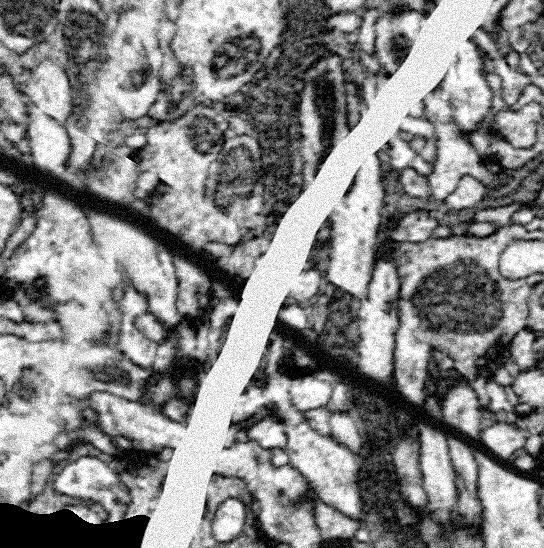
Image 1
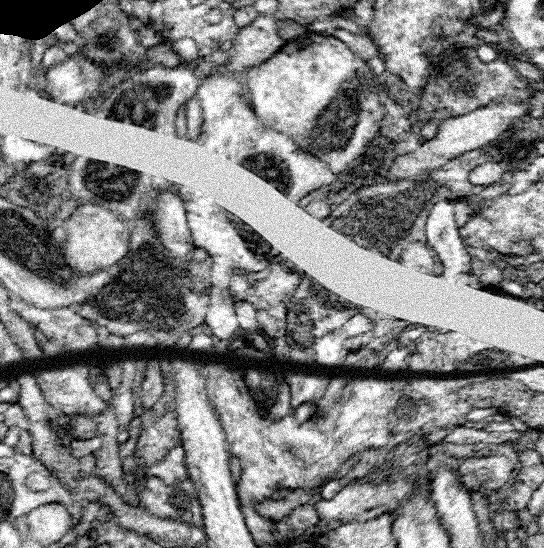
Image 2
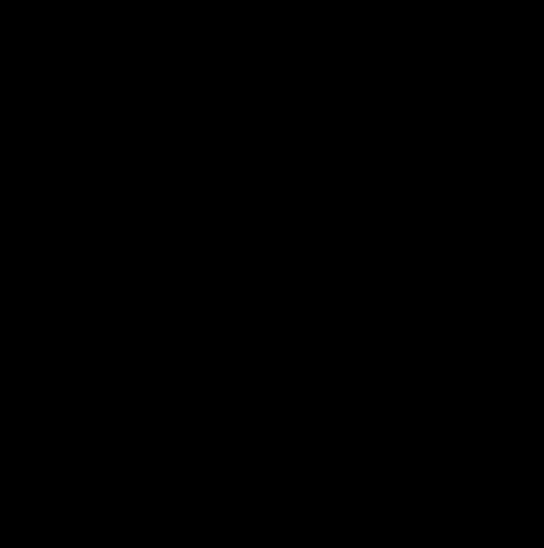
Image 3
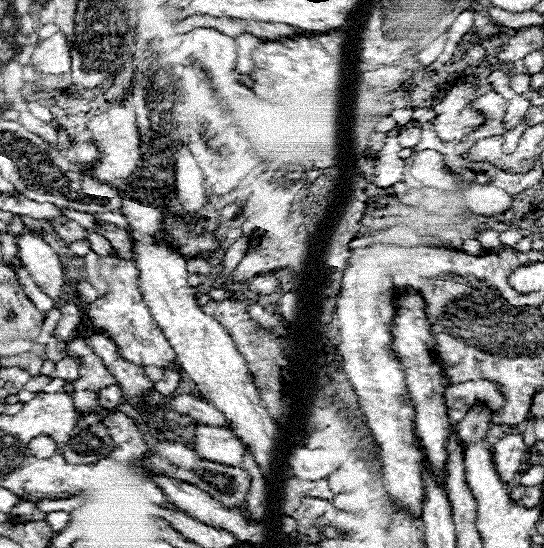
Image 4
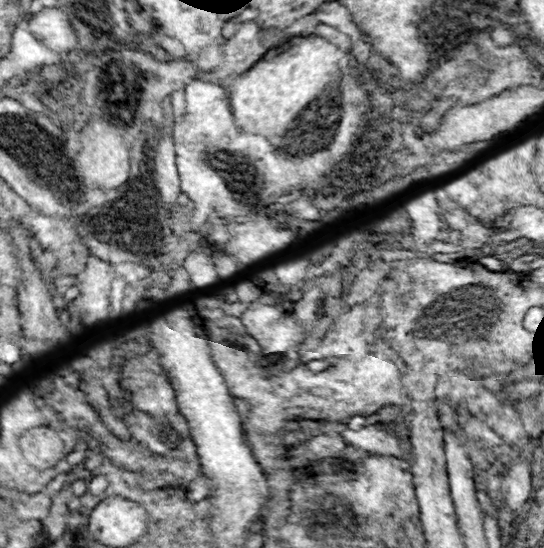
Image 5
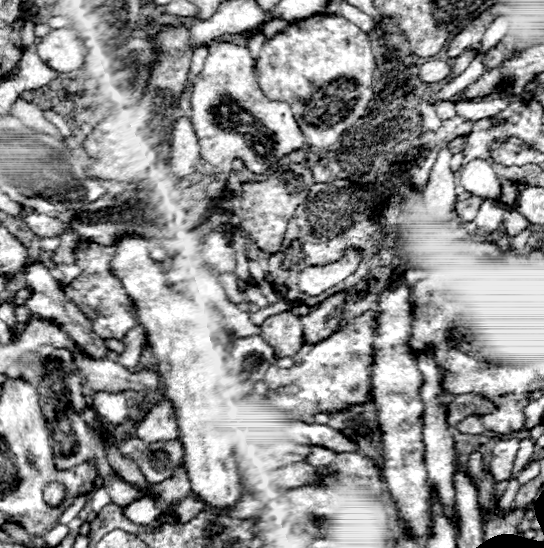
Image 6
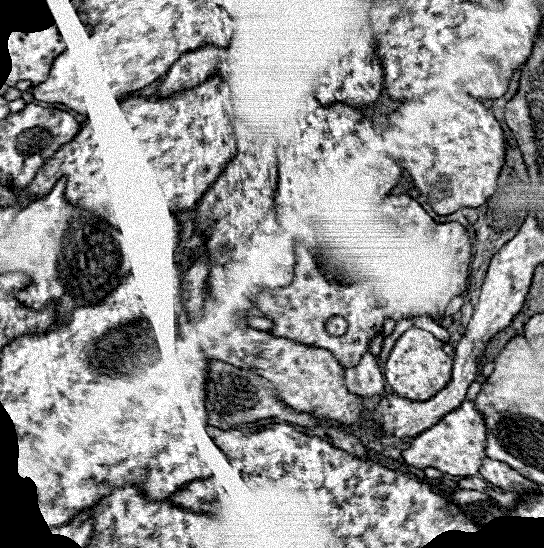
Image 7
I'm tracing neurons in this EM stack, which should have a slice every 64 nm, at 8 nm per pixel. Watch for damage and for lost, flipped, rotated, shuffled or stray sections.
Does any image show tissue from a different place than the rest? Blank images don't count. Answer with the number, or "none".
7

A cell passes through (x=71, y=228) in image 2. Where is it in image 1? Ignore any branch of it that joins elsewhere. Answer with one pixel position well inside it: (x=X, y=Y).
(x=49, y=86)

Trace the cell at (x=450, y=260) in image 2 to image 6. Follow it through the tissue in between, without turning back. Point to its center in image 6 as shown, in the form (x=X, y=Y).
(x=439, y=193)

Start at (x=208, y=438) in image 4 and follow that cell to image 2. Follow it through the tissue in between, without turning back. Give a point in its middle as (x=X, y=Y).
(x=174, y=468)

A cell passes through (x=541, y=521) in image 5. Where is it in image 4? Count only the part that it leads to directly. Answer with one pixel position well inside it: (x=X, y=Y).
(x=534, y=496)

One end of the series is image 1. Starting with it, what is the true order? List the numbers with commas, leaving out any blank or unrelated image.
1, 4, 6, 5, 2

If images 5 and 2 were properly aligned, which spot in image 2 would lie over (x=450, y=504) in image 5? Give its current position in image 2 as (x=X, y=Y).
(x=432, y=507)

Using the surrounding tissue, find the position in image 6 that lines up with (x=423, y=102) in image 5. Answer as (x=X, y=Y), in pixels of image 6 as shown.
(x=438, y=72)

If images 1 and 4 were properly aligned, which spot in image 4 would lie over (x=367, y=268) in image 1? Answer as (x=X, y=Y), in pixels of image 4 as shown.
(x=386, y=280)

